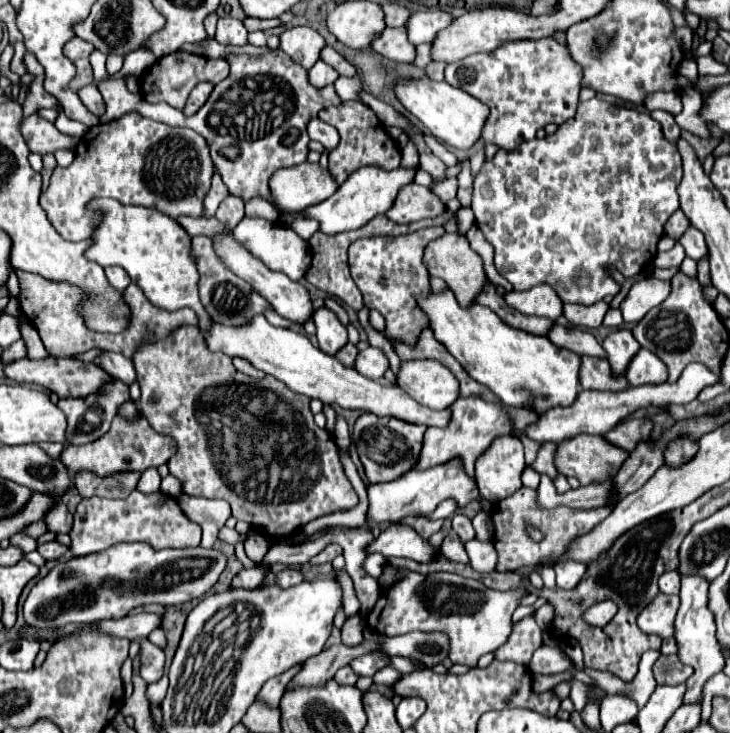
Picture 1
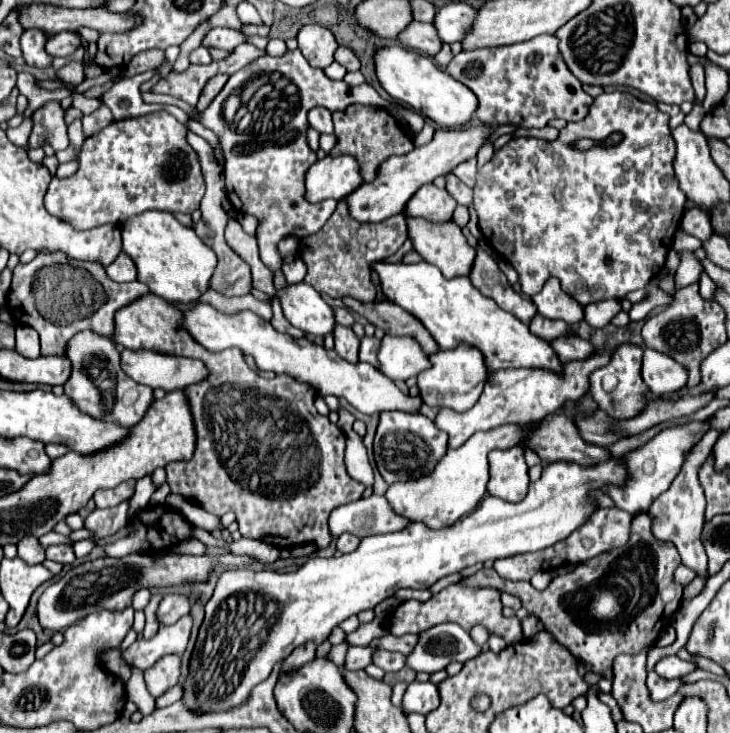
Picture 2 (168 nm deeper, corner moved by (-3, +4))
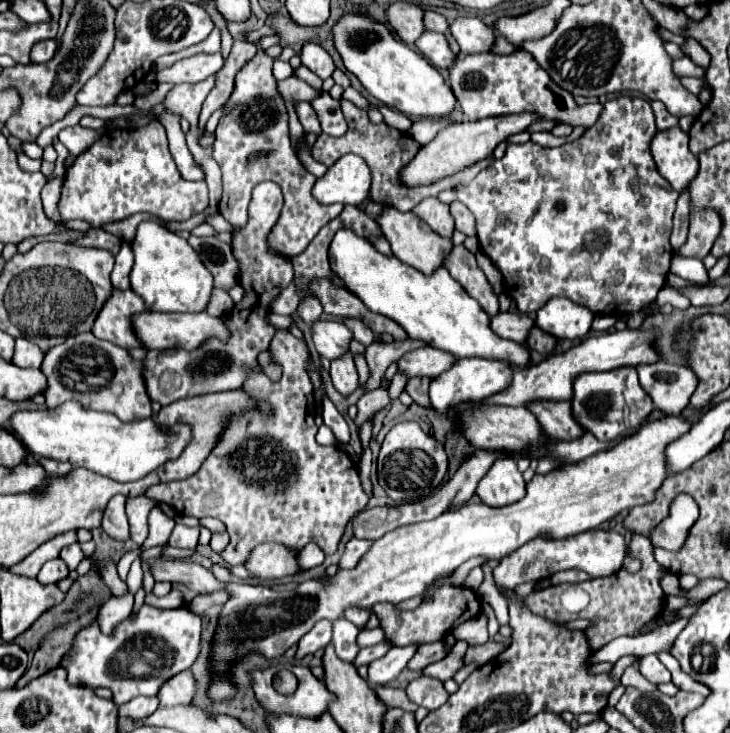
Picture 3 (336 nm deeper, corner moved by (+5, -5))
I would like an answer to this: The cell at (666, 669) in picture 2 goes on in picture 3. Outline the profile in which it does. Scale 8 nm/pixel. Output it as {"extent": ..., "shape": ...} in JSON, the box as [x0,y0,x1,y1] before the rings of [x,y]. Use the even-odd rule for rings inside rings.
{"extent":[640,654,672,684],"shape":[[[648,654],[640,660],[640,674],[650,680],[652,684],[664,684],[670,682],[672,676],[670,672],[664,668],[664,664],[656,658],[656,654]]]}

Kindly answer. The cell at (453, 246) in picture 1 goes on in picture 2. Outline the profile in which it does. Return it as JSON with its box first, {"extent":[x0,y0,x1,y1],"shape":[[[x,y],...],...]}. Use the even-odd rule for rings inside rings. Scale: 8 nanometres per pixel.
{"extent":[406,215,476,279],"shape":[[[406,215],[406,225],[408,225],[408,239],[412,241],[414,251],[418,251],[424,261],[436,265],[442,271],[442,275],[448,279],[458,277],[458,275],[468,275],[472,261],[476,257],[476,249],[466,243],[462,229],[454,221],[432,223],[432,221],[426,221],[420,217],[408,217]]]}

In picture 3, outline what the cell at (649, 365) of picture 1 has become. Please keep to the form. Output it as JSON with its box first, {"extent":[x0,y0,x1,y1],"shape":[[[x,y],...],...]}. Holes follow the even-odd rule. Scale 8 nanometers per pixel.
{"extent":[636,362,698,414],"shape":[[[654,362],[640,364],[636,370],[640,386],[652,398],[654,406],[670,414],[680,414],[680,410],[688,406],[688,400],[698,384],[696,374],[680,364]]]}

